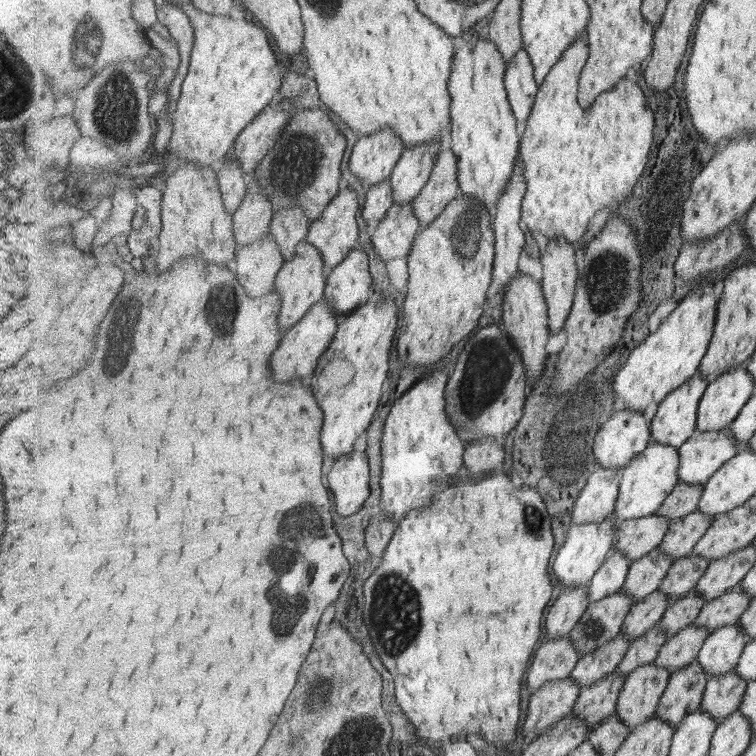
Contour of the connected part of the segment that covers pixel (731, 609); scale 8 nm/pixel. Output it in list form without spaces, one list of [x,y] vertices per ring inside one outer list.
[[[738,584],[720,598],[707,602],[694,624],[706,626],[709,633],[715,633],[724,626],[738,624],[752,600],[750,594],[744,592],[742,586]]]

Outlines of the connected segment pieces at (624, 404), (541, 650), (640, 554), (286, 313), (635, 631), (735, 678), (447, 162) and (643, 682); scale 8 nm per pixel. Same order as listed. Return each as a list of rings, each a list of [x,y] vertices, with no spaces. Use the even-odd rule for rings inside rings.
[[[703,279],[693,284],[677,308],[654,333],[643,340],[639,348],[633,350],[633,354],[616,374],[613,390],[618,408],[645,412],[651,404],[660,405],[673,391],[697,375],[714,335],[717,313],[713,279]]]
[[[570,635],[548,638],[536,651],[526,678],[530,696],[535,695],[550,680],[570,679],[580,658]]]
[[[659,512],[641,519],[621,521],[614,549],[618,548],[631,561],[639,560],[662,544],[670,523],[671,520]]]
[[[307,240],[299,244],[296,255],[284,263],[284,267],[277,275],[275,285],[275,291],[279,296],[282,296],[280,329],[283,334],[299,323],[314,304],[325,298],[328,283],[325,268],[326,264],[322,252]]]
[[[662,590],[649,594],[639,604],[632,606],[624,624],[623,634],[627,635],[630,642],[643,637],[661,622],[672,603],[668,594]]]
[[[737,670],[727,675],[717,675],[708,679],[703,711],[709,713],[719,724],[728,716],[737,712],[747,692],[748,681],[743,679]]]
[[[445,145],[423,191],[413,200],[415,216],[421,224],[420,231],[431,225],[445,210],[445,207],[460,196],[459,164],[450,145]]]
[[[655,663],[639,667],[637,671],[633,671],[626,678],[618,699],[616,714],[618,714],[620,721],[630,728],[630,732],[636,730],[640,724],[647,722],[656,714],[660,707],[661,698],[668,687],[669,679],[671,679],[671,672],[667,671],[665,667],[657,667]]]

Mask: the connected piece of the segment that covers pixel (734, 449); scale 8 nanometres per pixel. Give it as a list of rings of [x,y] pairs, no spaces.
[[[731,426],[724,430],[699,430],[679,448],[680,481],[687,484],[707,484],[724,464],[740,451],[739,441]]]

